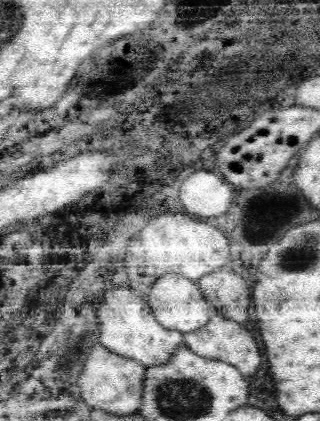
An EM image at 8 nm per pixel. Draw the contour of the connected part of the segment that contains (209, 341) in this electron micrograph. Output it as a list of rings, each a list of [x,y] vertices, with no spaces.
[[[215,307],[211,308],[208,320],[204,325],[200,325],[191,331],[183,332],[182,336],[183,341],[196,354],[200,354],[206,358],[226,361],[234,365],[242,374],[252,374],[256,370],[256,366],[260,364],[260,352],[258,352],[258,348],[256,348],[250,332],[246,330],[246,326],[236,321],[236,319],[223,315]]]

